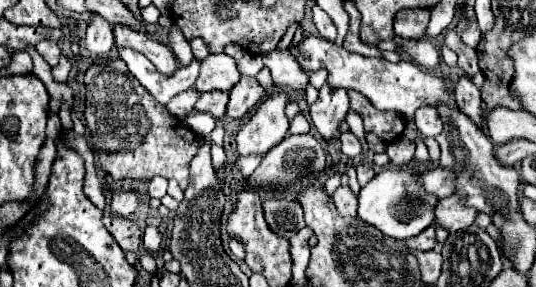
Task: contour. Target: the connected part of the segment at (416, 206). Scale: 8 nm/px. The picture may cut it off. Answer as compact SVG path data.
M387 168L379 172L373 180L369 180L359 192L359 218L383 234L405 240L417 236L425 228L435 224L435 204L439 202L437 196L423 192L423 184L419 184L419 170L407 168Z

